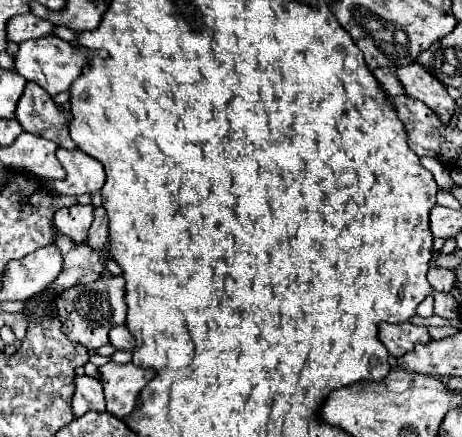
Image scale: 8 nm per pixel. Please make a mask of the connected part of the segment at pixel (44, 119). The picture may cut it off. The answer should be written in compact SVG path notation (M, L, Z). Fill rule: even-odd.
M28 82L22 98L18 100L16 108L16 120L22 124L26 132L44 134L44 128L56 128L56 120L60 126L60 134L56 134L56 144L60 148L72 150L72 138L68 134L68 126L72 120L72 112L64 110L60 104L52 100L48 92L44 92L42 86L36 86L36 82Z

